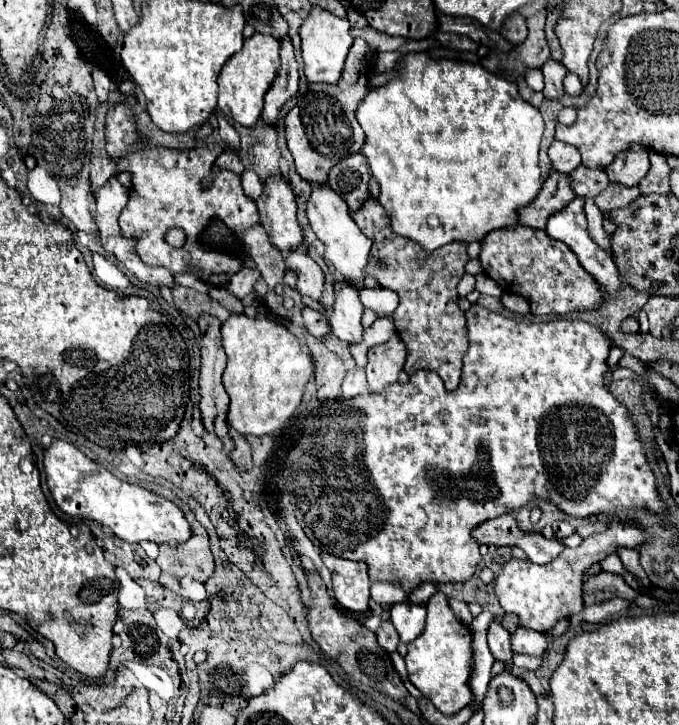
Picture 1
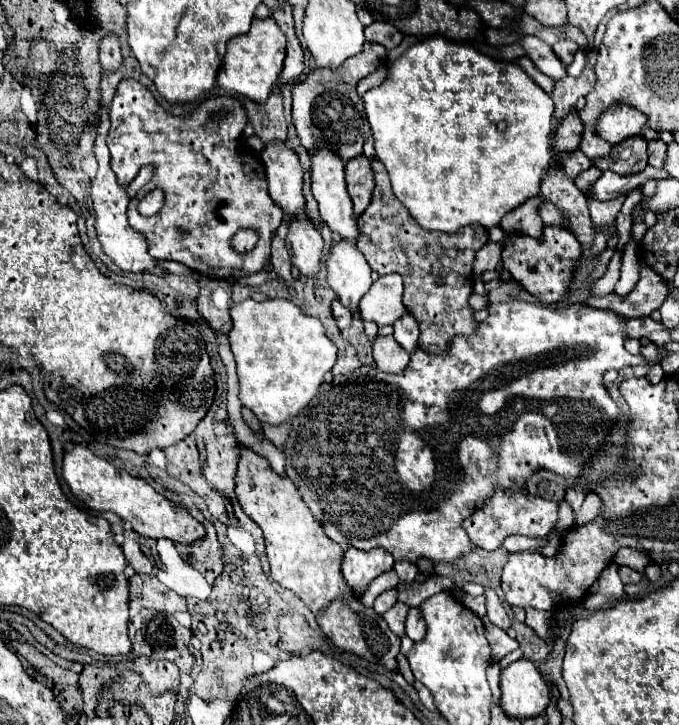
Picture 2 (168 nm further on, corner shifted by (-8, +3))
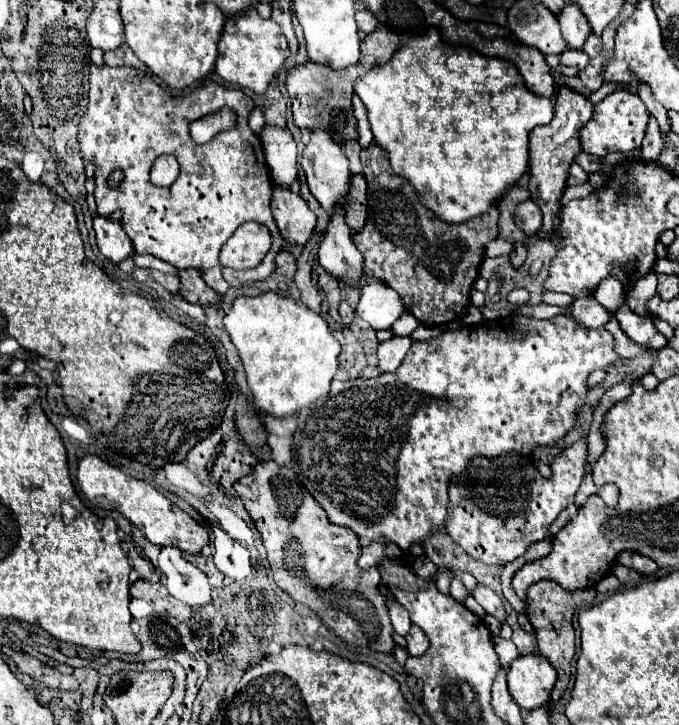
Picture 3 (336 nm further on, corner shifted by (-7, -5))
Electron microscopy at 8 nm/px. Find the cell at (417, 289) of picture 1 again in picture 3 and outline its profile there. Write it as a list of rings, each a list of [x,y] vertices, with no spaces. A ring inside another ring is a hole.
[[[371,142],[361,152],[363,162],[363,176],[367,180],[367,206],[369,216],[367,224],[361,232],[353,234],[353,242],[363,254],[363,268],[367,276],[375,276],[387,286],[391,286],[401,298],[403,304],[413,316],[431,326],[431,324],[445,324],[459,320],[469,306],[469,290],[477,280],[479,266],[483,262],[483,248],[487,240],[497,236],[497,220],[495,216],[475,216],[475,220],[467,220],[467,224],[447,224],[445,220],[435,220],[431,212],[427,212],[419,204],[419,194],[411,188],[409,180],[403,180],[391,172],[391,164],[387,160],[387,150],[379,148],[379,144]]]

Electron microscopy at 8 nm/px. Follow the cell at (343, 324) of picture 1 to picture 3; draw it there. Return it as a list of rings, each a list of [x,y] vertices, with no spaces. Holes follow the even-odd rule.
[[[343,208],[329,218],[323,242],[319,246],[319,262],[339,280],[361,282],[365,276],[363,256],[351,240],[351,228],[343,220]]]

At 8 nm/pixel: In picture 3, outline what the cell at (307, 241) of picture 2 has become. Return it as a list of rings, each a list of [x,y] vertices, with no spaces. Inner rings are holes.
[[[273,184],[271,208],[283,238],[291,244],[305,244],[315,228],[315,214],[299,192]]]

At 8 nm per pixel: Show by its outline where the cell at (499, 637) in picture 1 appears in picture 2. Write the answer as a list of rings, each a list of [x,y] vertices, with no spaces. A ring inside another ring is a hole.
[[[486,588],[486,592],[484,592],[484,596],[488,598],[488,618],[490,618],[490,622],[494,624],[494,626],[498,626],[500,630],[508,630],[510,628],[510,620],[508,620],[508,614],[506,614],[506,610],[502,608],[502,602],[500,602],[500,598],[498,598],[498,594],[494,592],[494,590],[490,590],[490,588]]]

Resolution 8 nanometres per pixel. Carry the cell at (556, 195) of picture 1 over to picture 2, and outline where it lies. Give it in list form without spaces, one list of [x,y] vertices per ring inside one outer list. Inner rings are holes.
[[[536,196],[536,198],[528,198],[524,204],[516,206],[512,212],[508,212],[508,216],[504,216],[500,228],[508,234],[508,232],[524,232],[532,238],[540,238],[540,232],[544,228],[544,222],[540,220],[540,204],[544,204],[546,198]]]

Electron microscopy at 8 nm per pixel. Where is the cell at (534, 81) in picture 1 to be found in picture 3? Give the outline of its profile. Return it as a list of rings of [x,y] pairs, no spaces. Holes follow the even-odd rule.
[[[565,50],[561,54],[561,64],[575,66],[577,70],[583,70],[589,64],[589,56],[583,50]]]

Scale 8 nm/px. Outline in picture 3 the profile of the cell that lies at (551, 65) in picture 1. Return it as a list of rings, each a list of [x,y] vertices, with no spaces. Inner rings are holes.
[[[567,2],[563,6],[563,14],[559,14],[557,18],[561,24],[563,38],[567,40],[567,46],[571,50],[579,50],[591,34],[591,28],[587,28],[587,18],[583,16],[583,12],[579,12],[579,8],[575,8],[575,4]]]

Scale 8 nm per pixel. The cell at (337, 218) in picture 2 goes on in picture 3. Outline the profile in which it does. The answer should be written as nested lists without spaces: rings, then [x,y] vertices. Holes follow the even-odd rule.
[[[313,128],[309,142],[303,150],[303,158],[301,158],[301,168],[305,170],[305,178],[309,182],[311,194],[319,200],[319,204],[331,214],[333,208],[337,204],[345,202],[345,196],[349,192],[349,180],[351,180],[351,172],[349,172],[349,160],[341,148],[341,144],[335,144],[335,140],[331,140],[331,136],[327,136],[327,132],[323,132],[323,128]]]

